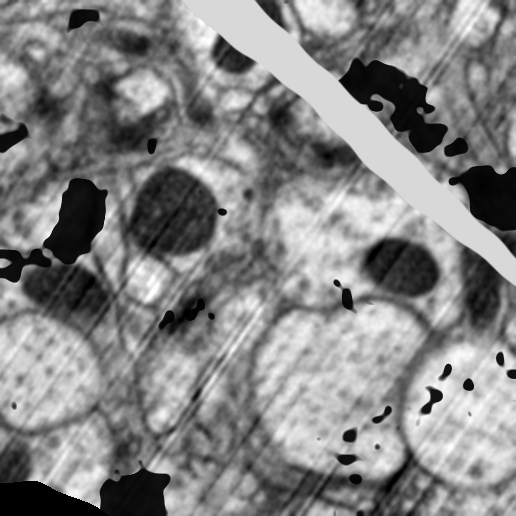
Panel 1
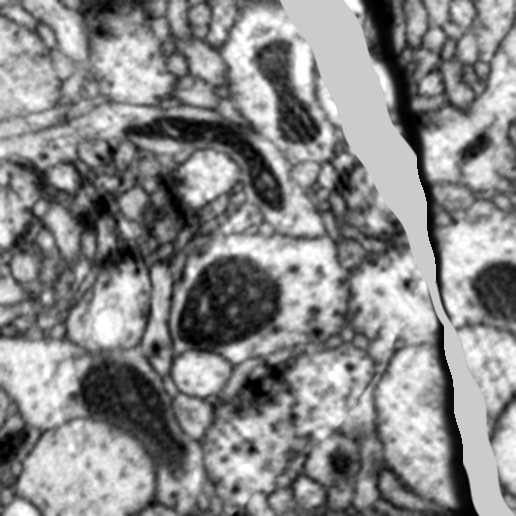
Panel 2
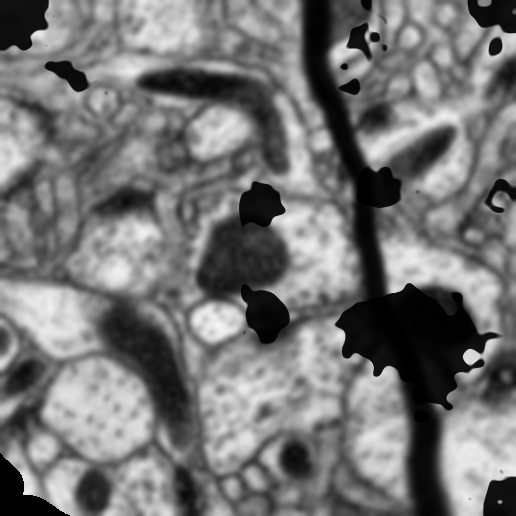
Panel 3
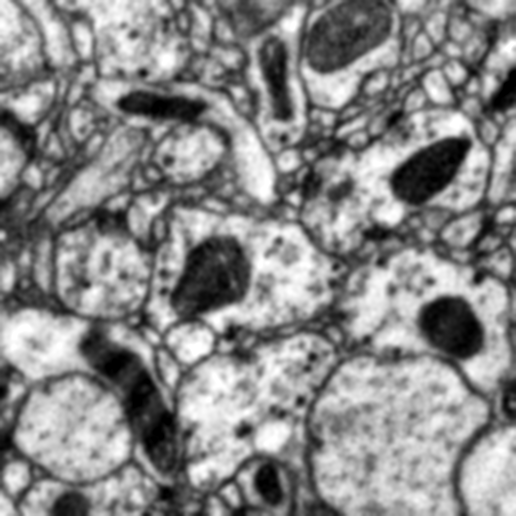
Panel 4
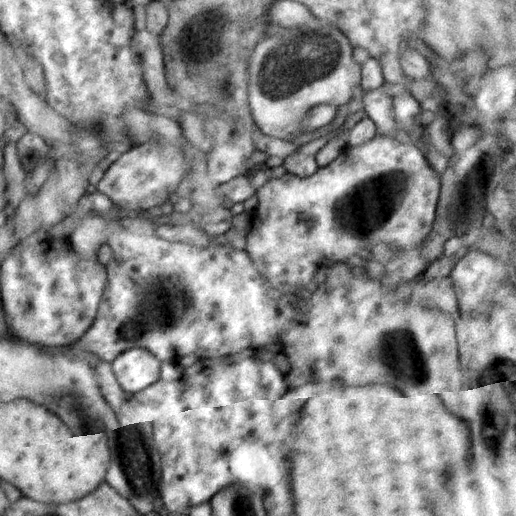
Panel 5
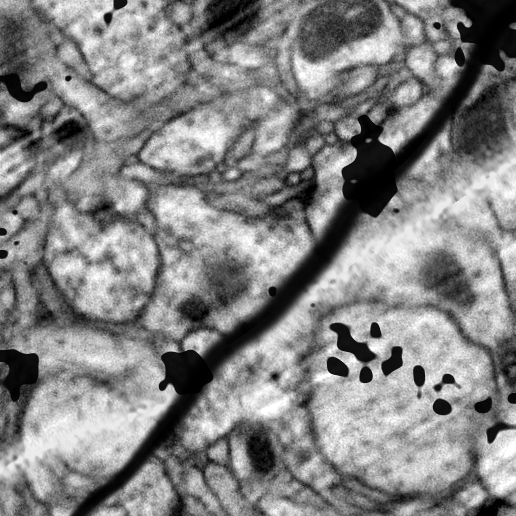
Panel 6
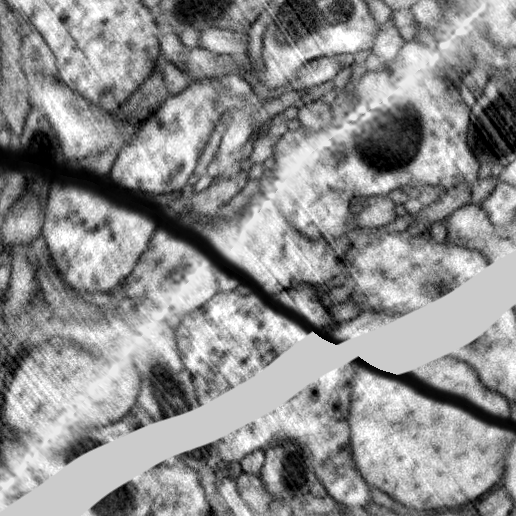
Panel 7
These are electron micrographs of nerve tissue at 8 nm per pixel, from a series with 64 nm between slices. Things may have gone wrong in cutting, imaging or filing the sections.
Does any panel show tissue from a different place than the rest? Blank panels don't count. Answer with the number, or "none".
none

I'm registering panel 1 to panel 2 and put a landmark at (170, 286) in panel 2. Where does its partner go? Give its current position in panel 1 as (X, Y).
(116, 191)

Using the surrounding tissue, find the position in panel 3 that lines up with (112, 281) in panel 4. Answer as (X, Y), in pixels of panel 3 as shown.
(137, 260)

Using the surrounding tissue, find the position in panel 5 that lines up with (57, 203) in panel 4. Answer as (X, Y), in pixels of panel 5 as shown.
(5, 229)

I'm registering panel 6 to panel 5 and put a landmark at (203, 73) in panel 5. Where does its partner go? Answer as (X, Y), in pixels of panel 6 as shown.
(241, 40)

